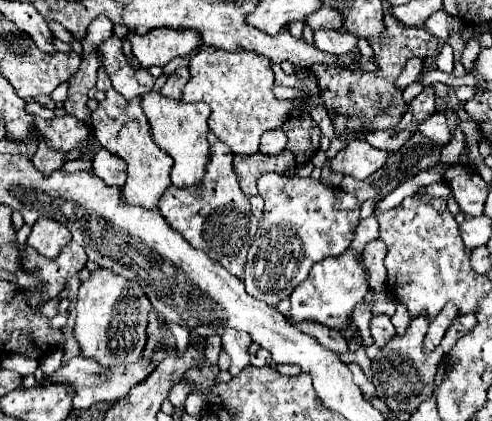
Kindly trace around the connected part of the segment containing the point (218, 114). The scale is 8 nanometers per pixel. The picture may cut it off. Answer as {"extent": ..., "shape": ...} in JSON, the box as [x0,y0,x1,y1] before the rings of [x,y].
{"extent":[183,48,299,156],"shape":[[[205,48],[191,56],[189,62],[191,80],[183,88],[183,102],[207,102],[211,106],[209,128],[211,132],[231,148],[233,154],[251,156],[259,152],[259,138],[265,130],[279,128],[289,112],[299,106],[299,102],[277,100],[273,94],[273,70],[271,62],[247,50],[213,50]]]}

